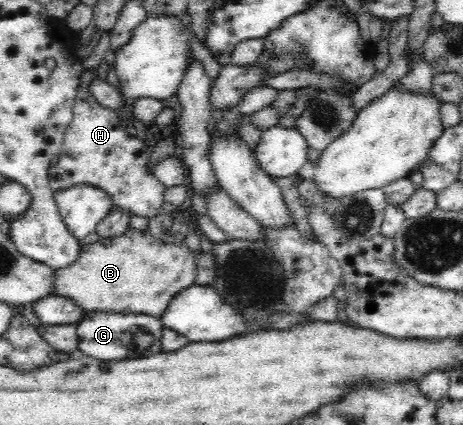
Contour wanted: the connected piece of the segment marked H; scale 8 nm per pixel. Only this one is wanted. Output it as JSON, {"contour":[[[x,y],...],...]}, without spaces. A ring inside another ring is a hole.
{"contour":[[[84,70],[74,101],[73,117],[58,155],[59,161],[48,171],[49,185],[54,192],[76,185],[97,186],[109,194],[113,206],[128,211],[132,216],[153,218],[164,203],[166,187],[148,172],[149,153],[145,142],[128,134],[115,110],[99,105],[89,92],[93,77],[90,70]]]}

